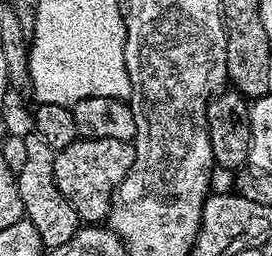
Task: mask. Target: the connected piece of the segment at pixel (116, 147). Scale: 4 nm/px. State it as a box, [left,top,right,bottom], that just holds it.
[54,138,134,224]

